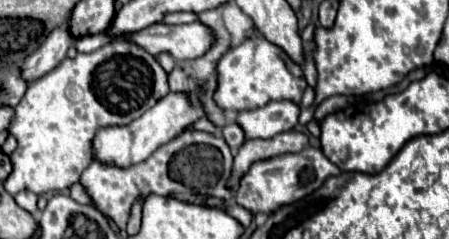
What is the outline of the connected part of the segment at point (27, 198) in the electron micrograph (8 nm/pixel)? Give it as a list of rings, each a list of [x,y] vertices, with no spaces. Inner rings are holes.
[[[20,191],[16,197],[16,203],[20,205],[20,207],[24,207],[24,209],[28,209],[30,213],[36,213],[38,211],[38,195],[36,193],[32,193],[32,191]]]

